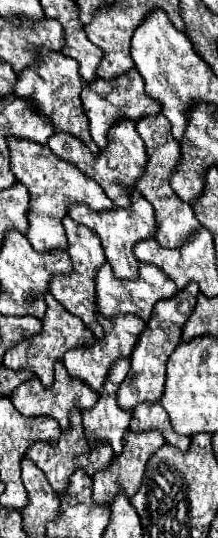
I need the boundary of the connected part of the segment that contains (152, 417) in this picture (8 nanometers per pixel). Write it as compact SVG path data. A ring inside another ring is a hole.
M141 402L137 410L133 410L133 418L129 424L131 430L161 430L167 444L173 444L181 450L187 450L191 438L177 434L165 414L165 408L159 402Z

